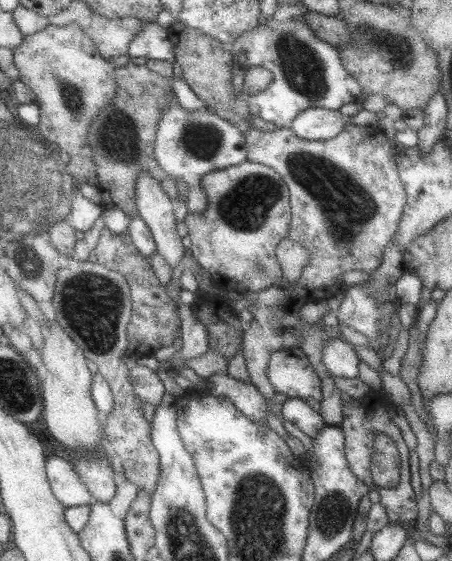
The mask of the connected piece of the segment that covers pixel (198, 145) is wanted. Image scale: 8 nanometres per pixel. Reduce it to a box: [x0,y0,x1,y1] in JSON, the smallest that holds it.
[153,93,247,216]

